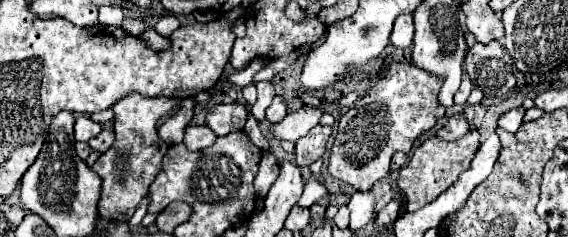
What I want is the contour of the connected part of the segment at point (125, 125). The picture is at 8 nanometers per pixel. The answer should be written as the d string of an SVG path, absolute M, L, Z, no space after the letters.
M128 94L112 104L114 110L114 144L102 154L92 170L102 178L102 194L98 200L98 212L106 220L128 220L136 206L146 196L148 186L160 172L160 162L168 150L166 142L158 138L158 120L168 114L180 100L176 98L146 98L140 94Z

